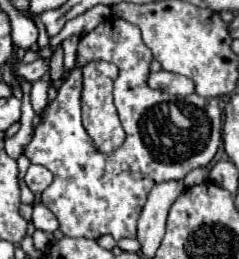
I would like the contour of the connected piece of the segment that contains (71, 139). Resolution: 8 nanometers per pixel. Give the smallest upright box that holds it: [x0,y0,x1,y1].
[25,17,221,241]

